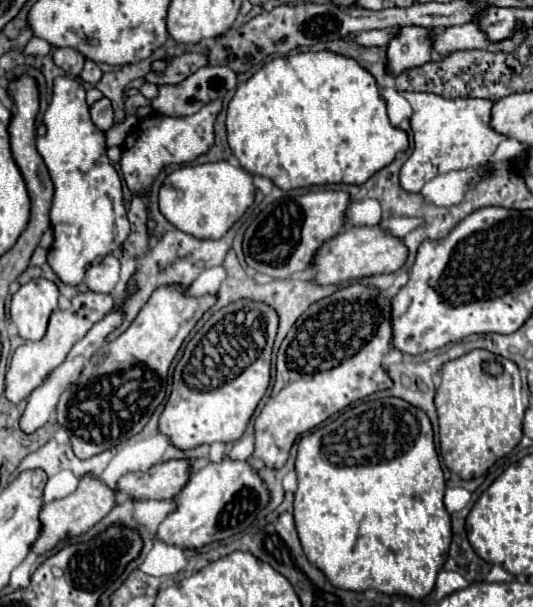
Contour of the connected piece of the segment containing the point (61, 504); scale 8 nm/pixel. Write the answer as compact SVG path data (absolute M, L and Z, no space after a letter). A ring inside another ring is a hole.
M85 473L79 479L79 487L71 495L67 495L63 499L55 499L55 501L51 501L43 507L41 517L39 517L41 523L43 523L43 529L41 529L39 539L33 545L33 551L35 553L45 553L51 547L55 547L61 539L67 539L67 535L75 537L75 535L87 533L95 523L99 523L115 507L115 501L117 501L117 491L113 487L105 485L95 475Z

